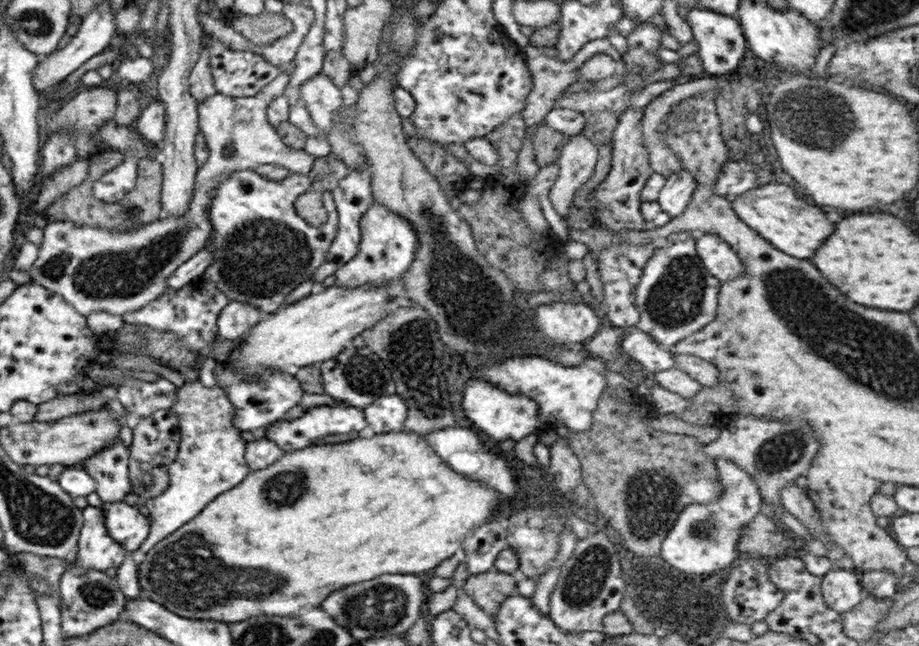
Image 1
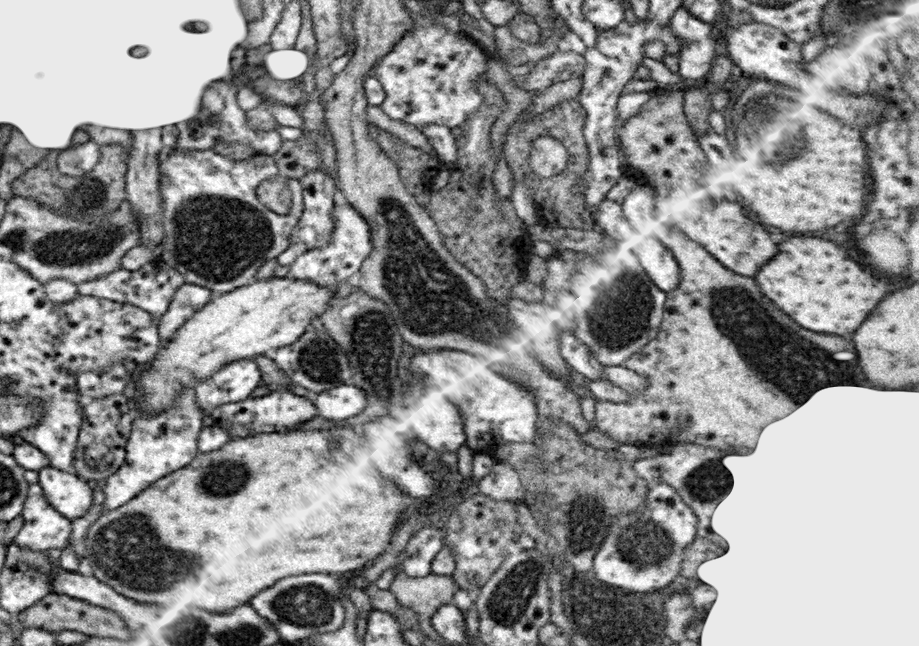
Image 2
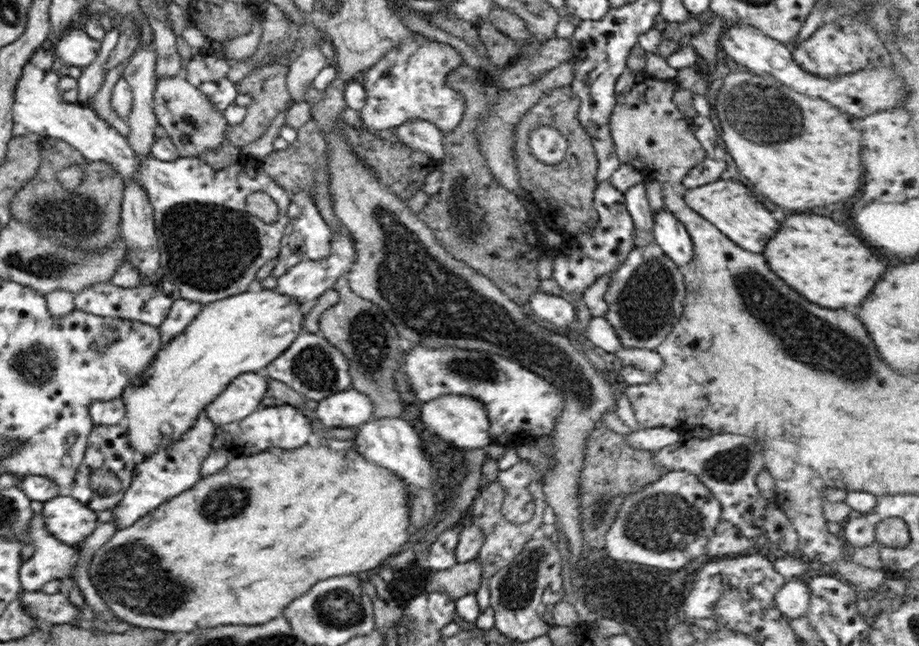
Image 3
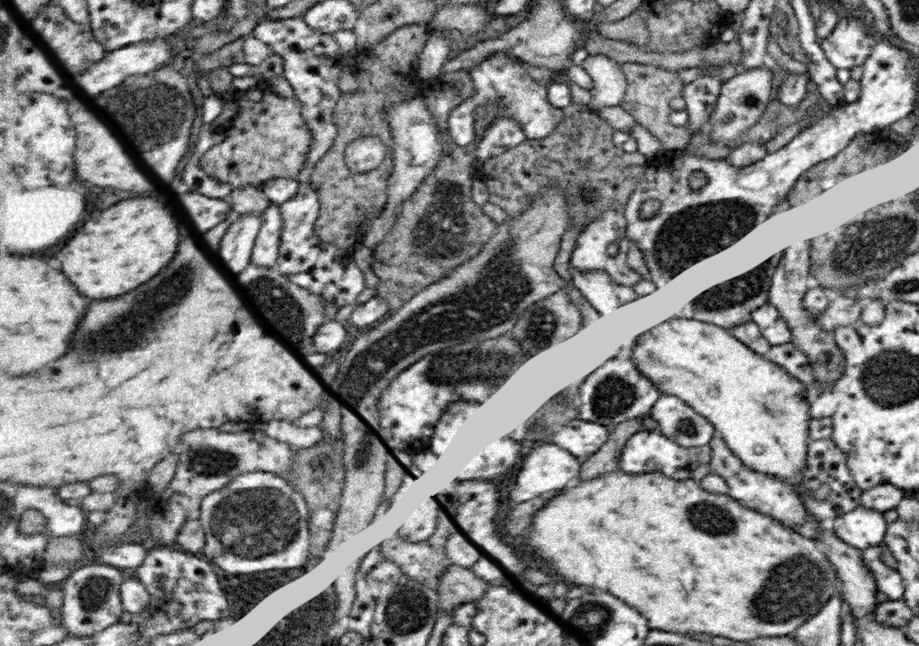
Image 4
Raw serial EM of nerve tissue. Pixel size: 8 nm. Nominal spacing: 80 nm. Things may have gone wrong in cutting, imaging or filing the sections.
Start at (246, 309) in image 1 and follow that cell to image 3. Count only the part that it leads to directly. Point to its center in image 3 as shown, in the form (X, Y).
(182, 312)

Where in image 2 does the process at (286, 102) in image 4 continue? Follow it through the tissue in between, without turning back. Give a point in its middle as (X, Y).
(727, 371)

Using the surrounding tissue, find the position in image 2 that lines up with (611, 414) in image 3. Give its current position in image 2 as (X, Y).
(578, 428)

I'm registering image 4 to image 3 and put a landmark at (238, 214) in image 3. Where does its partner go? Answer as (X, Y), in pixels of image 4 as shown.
(674, 217)

